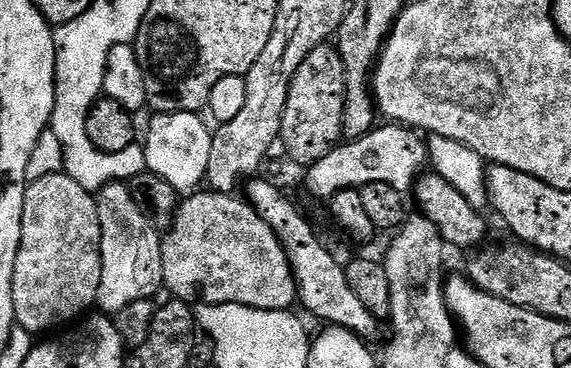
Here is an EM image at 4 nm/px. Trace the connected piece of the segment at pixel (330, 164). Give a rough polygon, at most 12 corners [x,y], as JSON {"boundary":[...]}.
{"boundary":[[378,125],[305,172],[322,201],[384,181],[413,192],[427,140]]}

